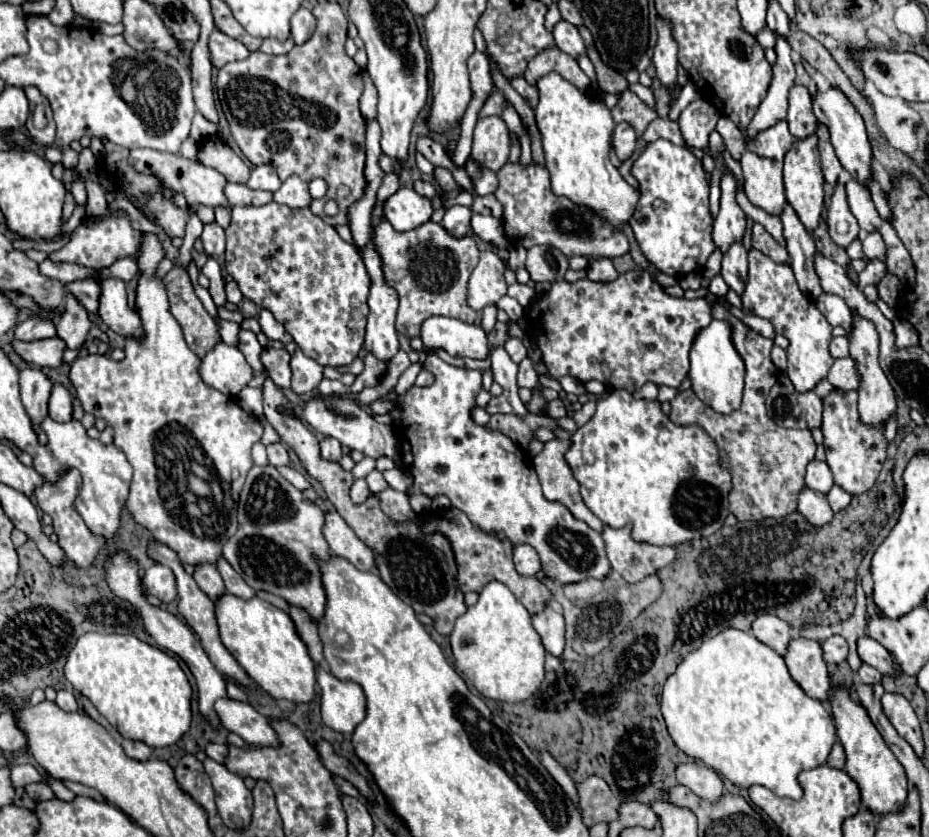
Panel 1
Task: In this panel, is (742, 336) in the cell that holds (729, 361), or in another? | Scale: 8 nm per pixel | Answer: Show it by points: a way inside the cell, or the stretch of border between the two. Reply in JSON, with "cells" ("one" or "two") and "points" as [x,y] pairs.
{"cells":"two","points":[[742,399],[746,368],[743,359],[739,356],[733,344],[732,325],[730,325],[728,320],[712,317]]}

